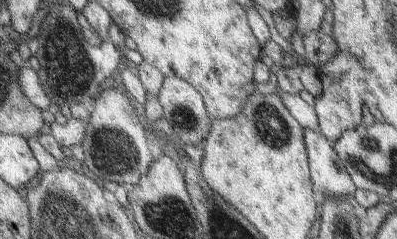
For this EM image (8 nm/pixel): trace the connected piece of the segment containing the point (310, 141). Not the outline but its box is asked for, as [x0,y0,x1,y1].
[303,129,356,197]

